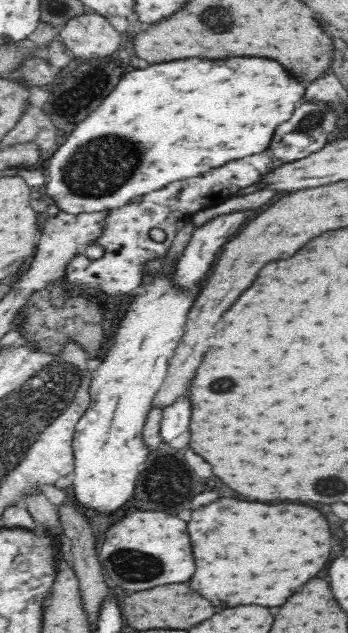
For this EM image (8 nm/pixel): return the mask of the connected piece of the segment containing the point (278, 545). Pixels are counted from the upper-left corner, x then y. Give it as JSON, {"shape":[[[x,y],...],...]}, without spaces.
{"shape":[[[218,499],[192,513],[188,533],[194,547],[196,573],[190,587],[214,607],[286,603],[294,589],[312,579],[332,553],[332,535],[324,515],[304,505],[264,505],[238,499]]]}

